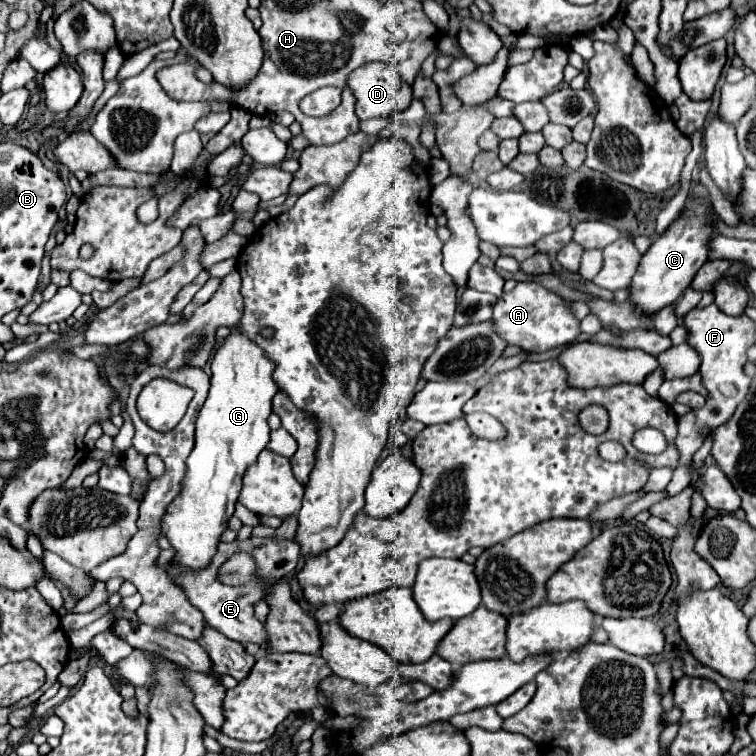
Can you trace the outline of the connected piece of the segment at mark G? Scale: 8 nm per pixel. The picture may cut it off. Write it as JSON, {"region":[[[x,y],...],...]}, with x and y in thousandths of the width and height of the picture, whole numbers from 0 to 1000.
{"region":[[[315,433],[286,462],[278,488],[280,512],[259,557],[259,589],[249,604],[243,647],[217,684],[217,705],[233,726],[230,739],[251,753],[267,753],[283,737],[291,705],[310,679],[320,628],[354,589],[354,549],[360,546],[360,525],[368,520],[362,480]]]}

